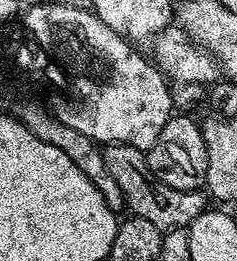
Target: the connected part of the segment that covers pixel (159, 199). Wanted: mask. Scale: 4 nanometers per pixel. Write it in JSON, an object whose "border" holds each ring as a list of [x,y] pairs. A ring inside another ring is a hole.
{"border":[[[105,144],[102,145],[102,150],[105,168],[109,170],[109,174],[113,174],[117,186],[121,186],[123,203],[128,209],[132,208],[130,211],[134,215],[153,222],[153,226],[160,230],[170,230],[187,228],[204,212],[202,191],[186,192],[177,190],[173,186],[157,183],[150,166],[147,165],[144,149],[134,148],[128,144]]]}

